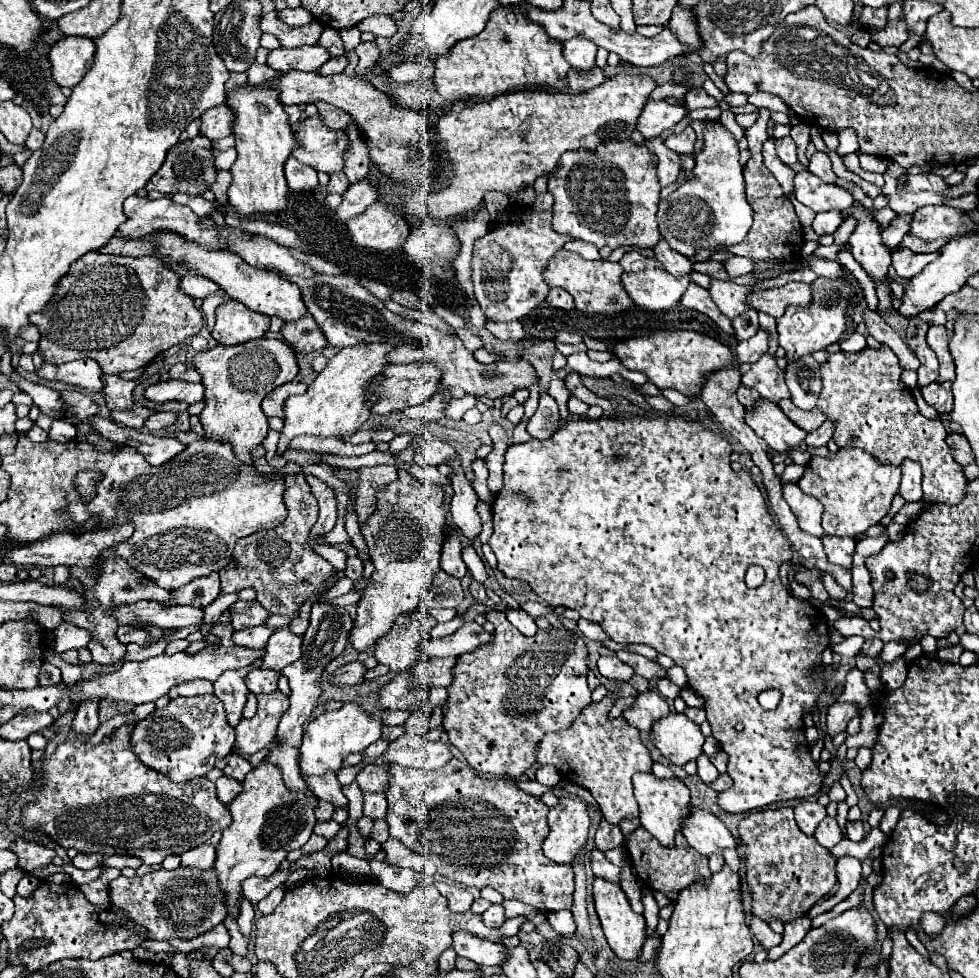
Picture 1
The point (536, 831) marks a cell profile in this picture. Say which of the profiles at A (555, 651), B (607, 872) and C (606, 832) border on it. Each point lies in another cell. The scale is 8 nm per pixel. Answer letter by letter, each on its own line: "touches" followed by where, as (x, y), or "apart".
A: touches (484, 775)
B: apart
C: apart

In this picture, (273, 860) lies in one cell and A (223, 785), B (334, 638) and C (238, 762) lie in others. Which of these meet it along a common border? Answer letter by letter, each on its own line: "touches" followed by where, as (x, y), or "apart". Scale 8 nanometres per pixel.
A: touches (237, 794)
B: touches (284, 781)
C: touches (246, 774)

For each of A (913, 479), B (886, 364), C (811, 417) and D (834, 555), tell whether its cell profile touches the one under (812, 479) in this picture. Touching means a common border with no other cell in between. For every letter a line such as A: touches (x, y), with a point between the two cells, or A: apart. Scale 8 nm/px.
A: touches (900, 479)
B: touches (870, 456)
C: apart
D: touches (840, 536)

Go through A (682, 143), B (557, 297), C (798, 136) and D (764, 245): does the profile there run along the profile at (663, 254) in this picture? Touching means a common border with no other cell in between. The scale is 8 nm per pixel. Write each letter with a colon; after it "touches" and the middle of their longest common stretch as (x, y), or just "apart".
A: apart
B: apart
C: apart
D: apart

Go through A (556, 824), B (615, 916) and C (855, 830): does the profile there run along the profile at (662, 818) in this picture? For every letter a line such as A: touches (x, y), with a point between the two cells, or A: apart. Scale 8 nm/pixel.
A: apart
B: apart
C: apart

